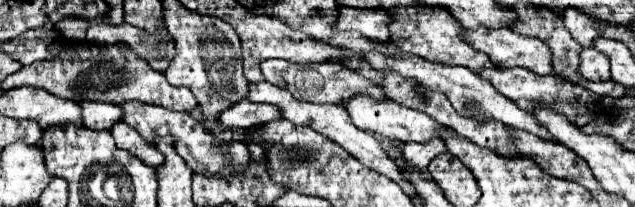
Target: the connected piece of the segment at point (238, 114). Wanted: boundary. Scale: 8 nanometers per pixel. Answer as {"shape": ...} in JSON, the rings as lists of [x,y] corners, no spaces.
{"shape":[[[240,100],[232,104],[232,108],[220,112],[218,122],[224,128],[250,128],[258,124],[268,124],[270,120],[280,120],[280,112],[272,108],[272,104],[254,104],[248,100]]]}

